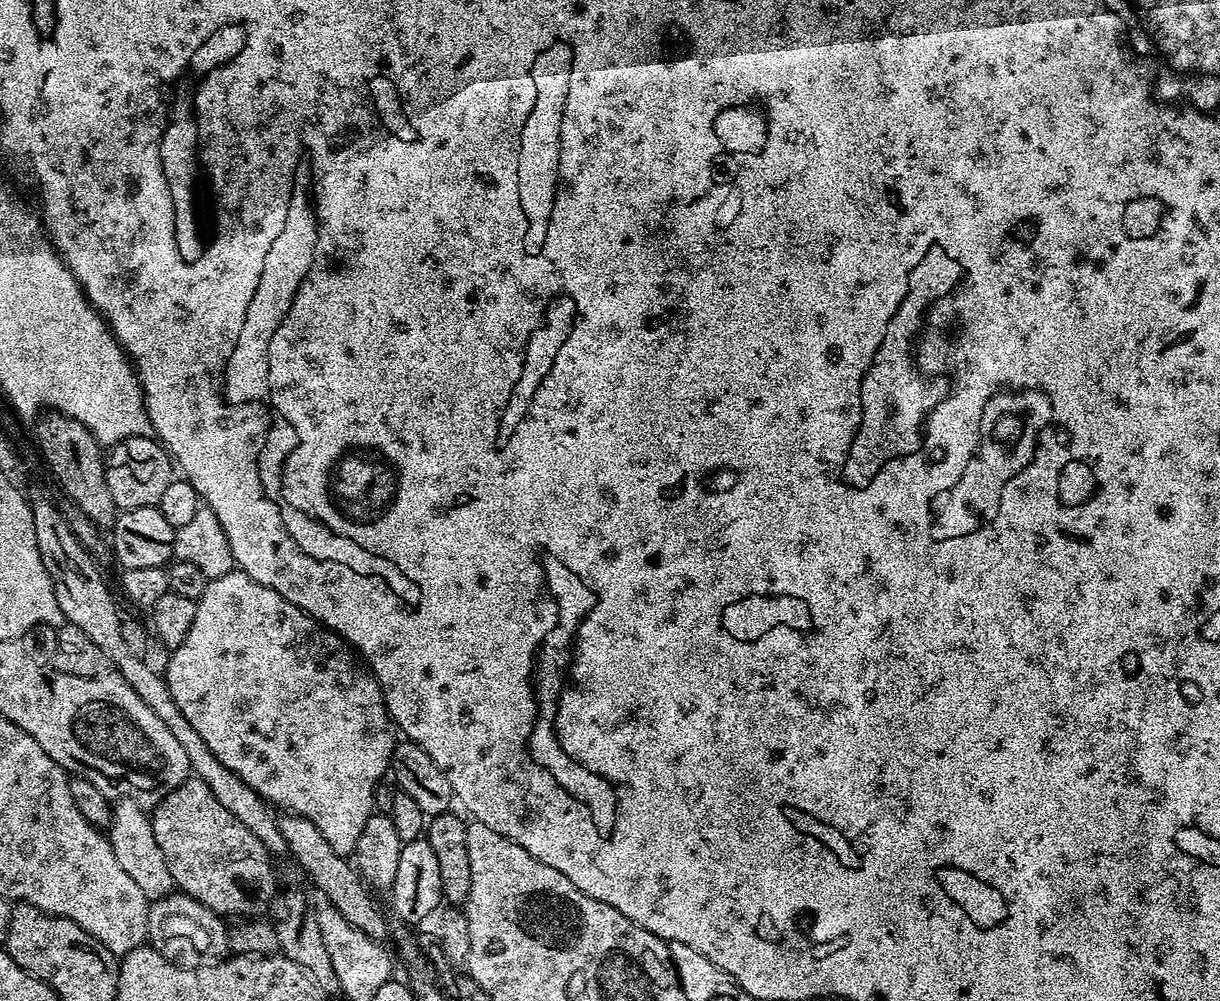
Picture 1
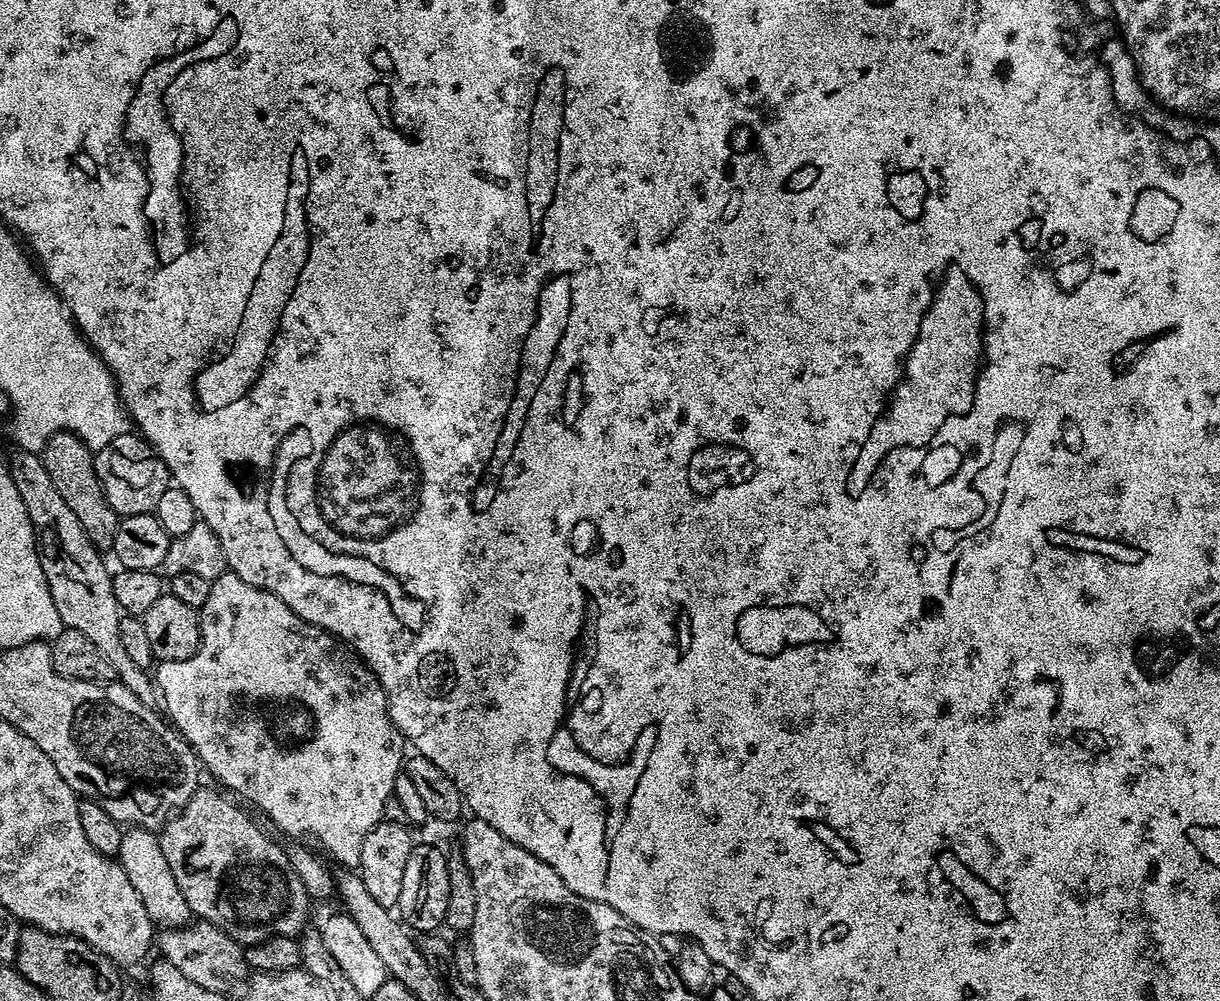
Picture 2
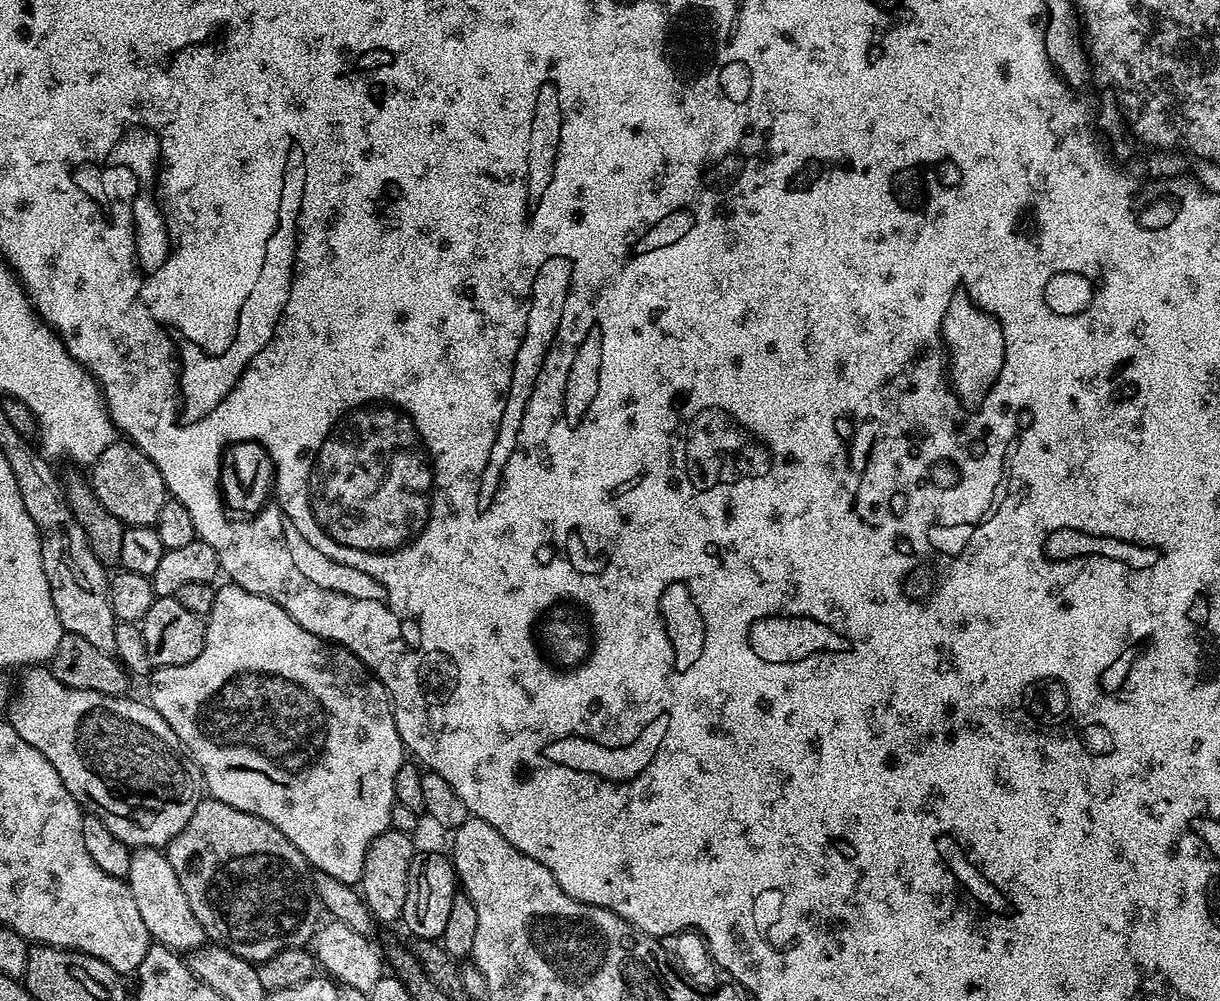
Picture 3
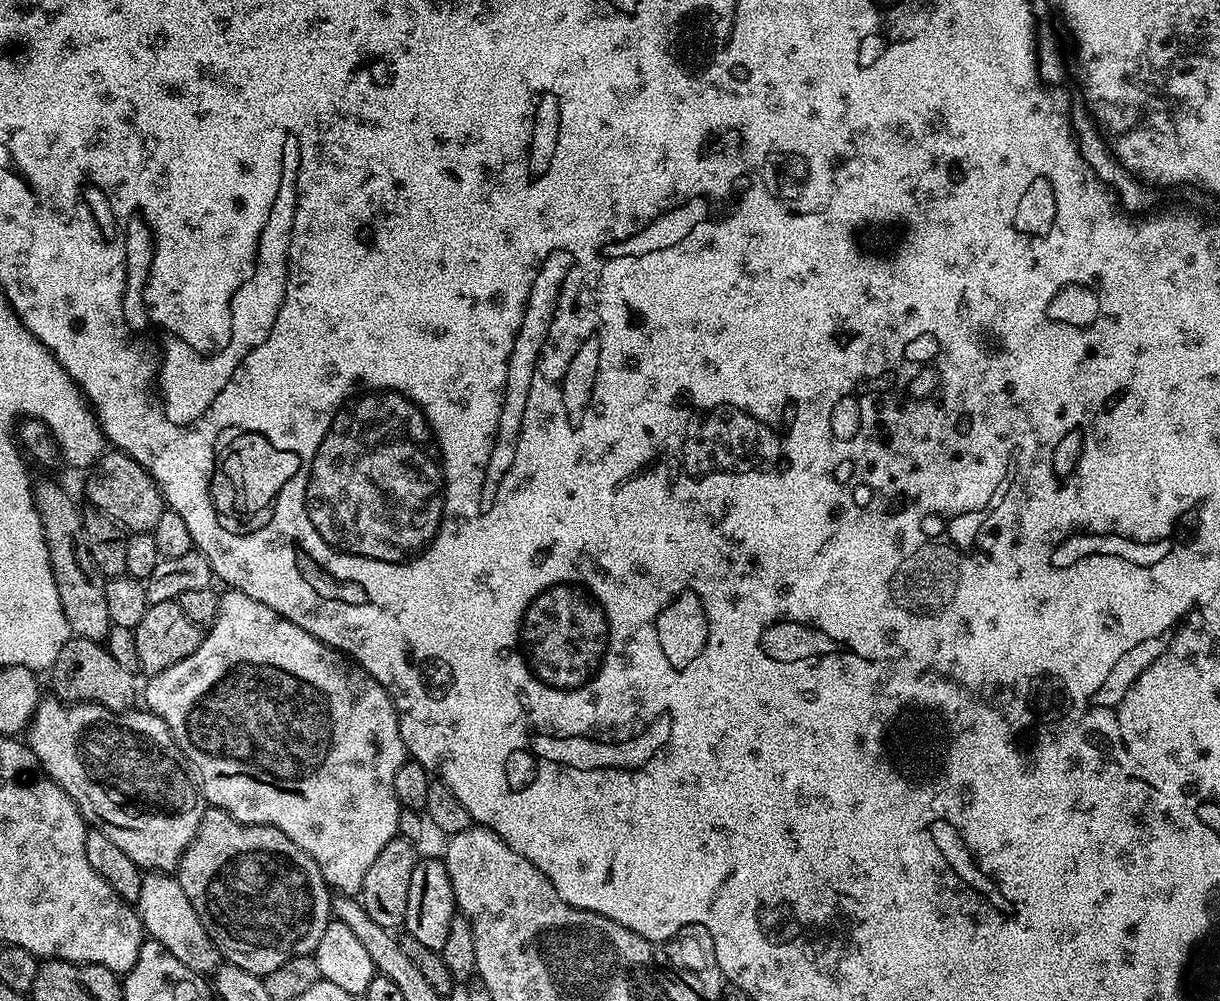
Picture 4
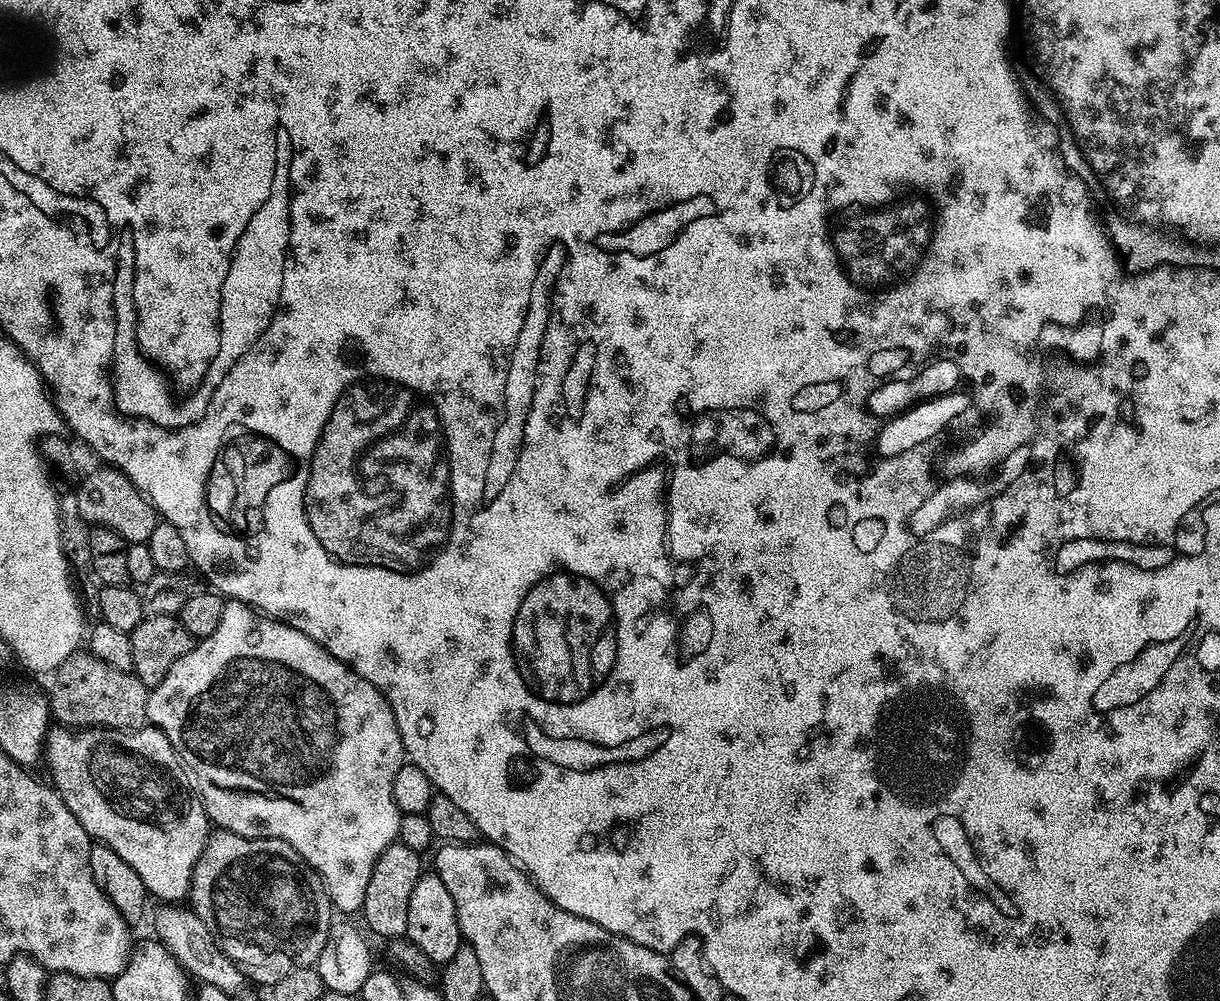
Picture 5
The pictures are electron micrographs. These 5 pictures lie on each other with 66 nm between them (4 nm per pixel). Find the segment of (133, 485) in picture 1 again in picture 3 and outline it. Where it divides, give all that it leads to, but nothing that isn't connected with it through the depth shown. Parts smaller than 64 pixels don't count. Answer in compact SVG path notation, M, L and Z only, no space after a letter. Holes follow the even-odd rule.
M117 442L106 446L100 457L91 465L90 483L92 493L126 526L152 526L162 510L164 501L169 499L168 487L164 485L158 466L154 466L146 453L131 442Z

